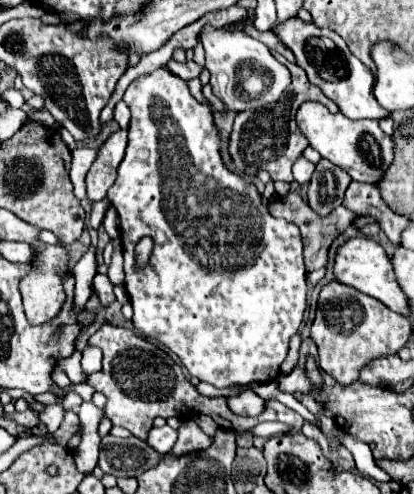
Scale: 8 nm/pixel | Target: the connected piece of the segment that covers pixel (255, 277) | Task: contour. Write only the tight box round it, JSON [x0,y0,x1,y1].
[108,68,306,388]

